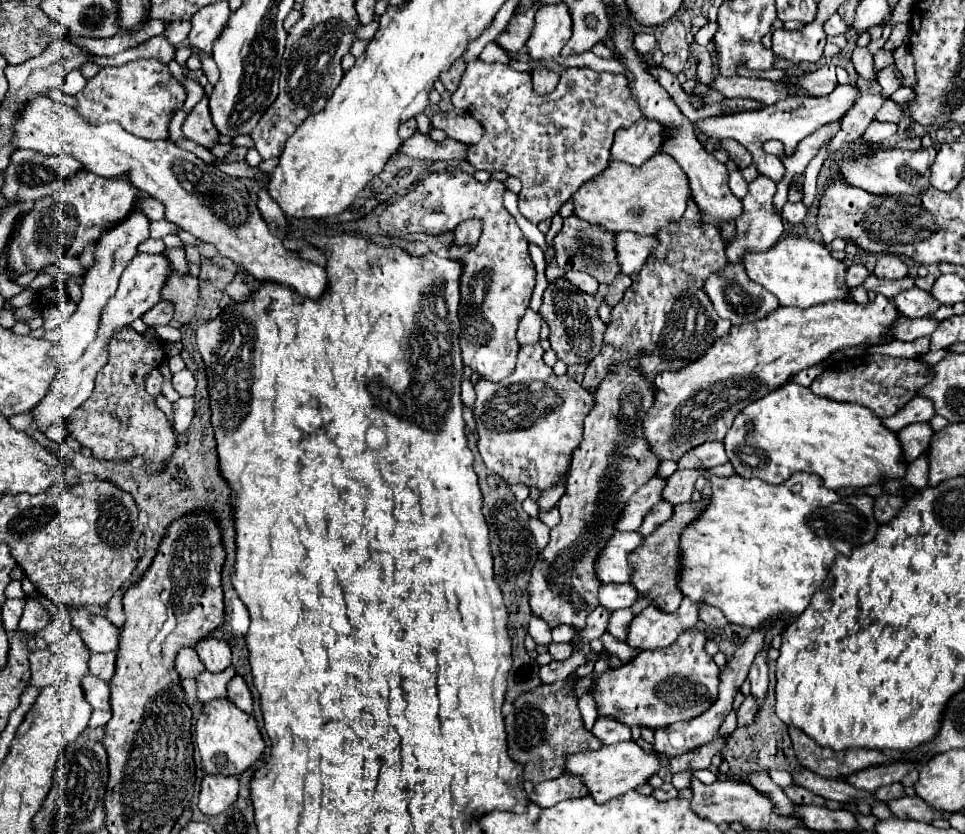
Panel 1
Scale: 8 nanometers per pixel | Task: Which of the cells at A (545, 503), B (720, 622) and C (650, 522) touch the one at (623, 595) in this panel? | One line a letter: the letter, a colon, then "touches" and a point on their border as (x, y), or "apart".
A: apart
B: apart
C: apart

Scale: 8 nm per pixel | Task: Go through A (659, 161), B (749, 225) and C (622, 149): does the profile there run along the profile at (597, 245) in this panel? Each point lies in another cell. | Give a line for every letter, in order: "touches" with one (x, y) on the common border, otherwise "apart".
A: touches (593, 223)
B: apart
C: apart

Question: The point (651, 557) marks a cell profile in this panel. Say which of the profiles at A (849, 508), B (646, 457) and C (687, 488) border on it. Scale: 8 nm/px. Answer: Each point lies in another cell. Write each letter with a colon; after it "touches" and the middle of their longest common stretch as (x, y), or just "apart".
A: touches (680, 548)
B: apart
C: touches (684, 502)

